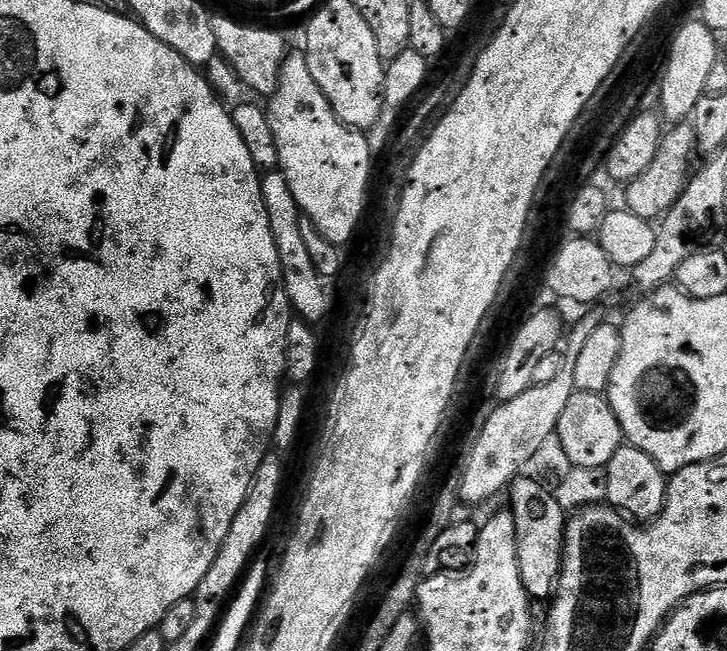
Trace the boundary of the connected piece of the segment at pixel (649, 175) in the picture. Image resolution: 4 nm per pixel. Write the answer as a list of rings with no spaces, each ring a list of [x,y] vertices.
[[[676,122],[671,125],[672,128],[663,133],[660,137],[660,145],[658,146],[658,154],[654,158],[654,162],[650,162],[650,166],[638,178],[627,181],[626,188],[628,193],[625,194],[624,200],[627,211],[638,214],[638,218],[649,222],[659,221],[674,206],[674,202],[678,202],[678,198],[684,193],[684,188],[688,185],[690,173],[693,171],[692,159],[698,156],[698,145],[696,143],[696,131],[691,122]]]

